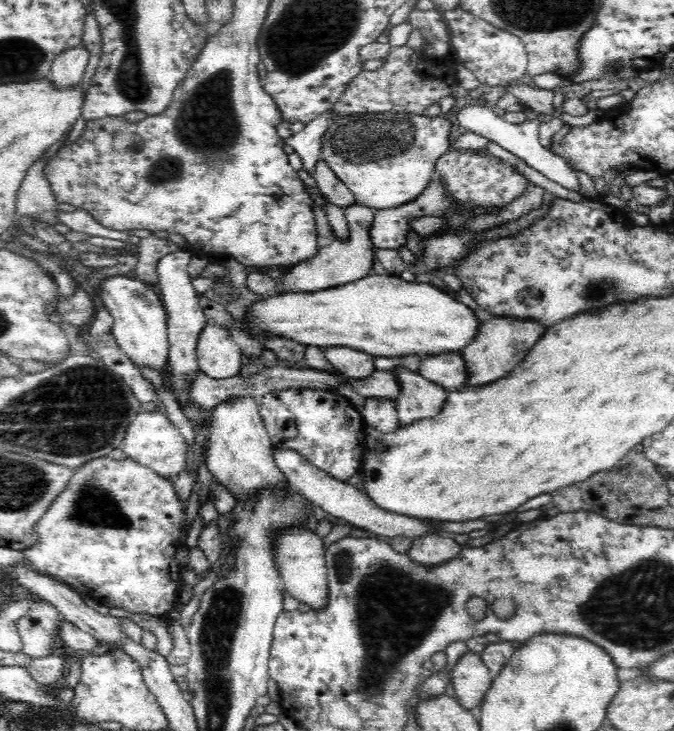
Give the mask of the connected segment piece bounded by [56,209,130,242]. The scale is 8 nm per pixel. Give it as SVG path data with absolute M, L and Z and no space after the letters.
M76 209L73 212L63 212L56 210L59 222L69 226L76 232L84 232L91 236L102 236L102 238L112 238L112 240L122 240L127 242L130 236L128 231L117 231L106 228L103 224L96 221L88 211Z

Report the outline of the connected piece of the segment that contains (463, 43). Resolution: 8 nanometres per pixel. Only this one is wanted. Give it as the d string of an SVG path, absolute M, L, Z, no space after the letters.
M459 8L445 11L444 19L452 32L451 46L455 64L460 64L474 73L481 84L504 87L516 83L527 74L529 60L526 44L518 36L499 30L486 20Z

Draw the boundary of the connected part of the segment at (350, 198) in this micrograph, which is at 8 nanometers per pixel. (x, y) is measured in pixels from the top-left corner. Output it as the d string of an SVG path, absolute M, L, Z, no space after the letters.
M320 159L313 170L313 177L315 178L321 194L332 204L346 208L349 204L356 203L355 196L352 191L338 179L338 177L332 171L332 168L326 165L322 159Z

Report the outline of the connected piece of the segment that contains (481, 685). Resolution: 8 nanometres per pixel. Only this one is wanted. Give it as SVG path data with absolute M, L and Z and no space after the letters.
M470 650L450 669L450 677L454 696L466 710L480 706L494 680L480 655Z

